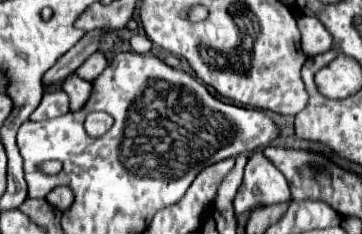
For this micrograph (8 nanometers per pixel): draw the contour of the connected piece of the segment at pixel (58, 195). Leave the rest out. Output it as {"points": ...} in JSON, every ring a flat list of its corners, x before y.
{"points":[[56,187,56,189,52,189,52,191,48,193,46,201,48,201,52,207,56,207,58,211,66,211,66,209,72,205,72,201,74,201,74,193,72,193,70,187]]}

